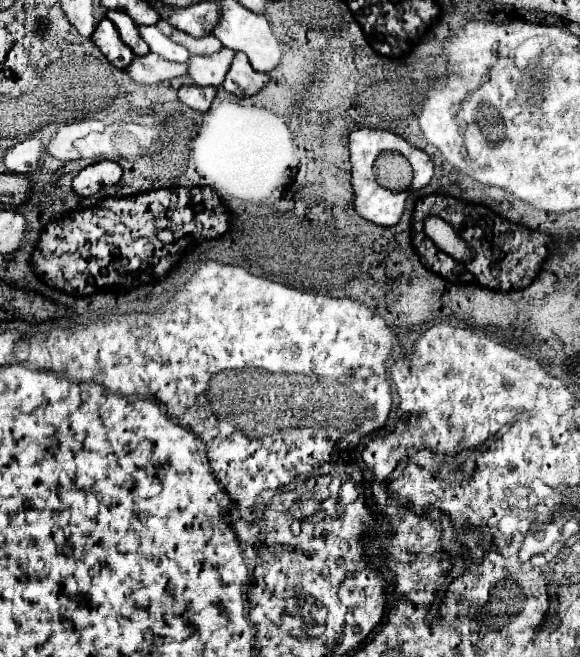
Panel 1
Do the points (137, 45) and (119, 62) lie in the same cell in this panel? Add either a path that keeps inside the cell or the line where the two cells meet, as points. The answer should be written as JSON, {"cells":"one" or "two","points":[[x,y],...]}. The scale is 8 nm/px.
{"cells":"two","points":[[106,18],[114,23],[122,42],[129,46],[135,55]]}

